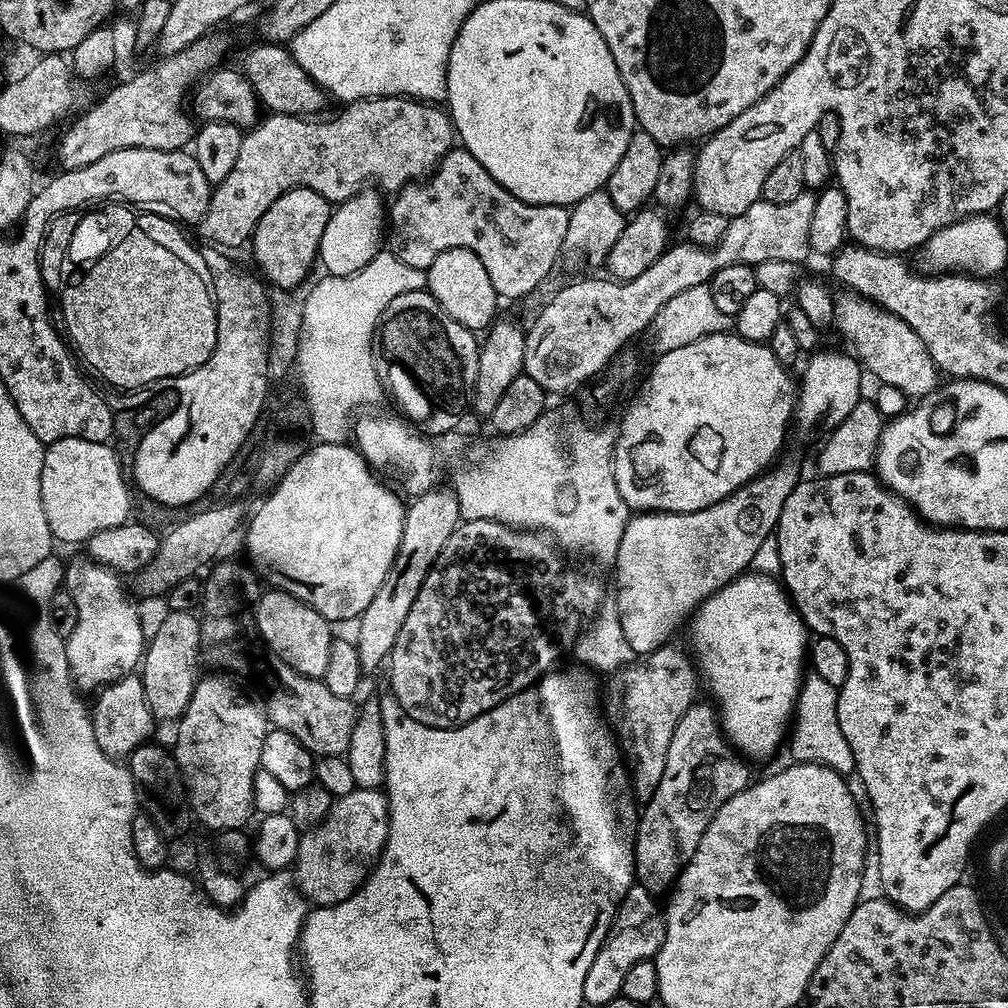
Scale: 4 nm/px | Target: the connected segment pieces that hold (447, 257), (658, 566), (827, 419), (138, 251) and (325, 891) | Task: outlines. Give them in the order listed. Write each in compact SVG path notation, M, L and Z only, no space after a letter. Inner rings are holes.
M465 248L446 250L440 252L438 258L434 258L434 262L426 271L427 291L431 292L438 306L442 306L442 310L450 314L450 318L454 318L454 322L466 326L476 334L487 329L492 321L497 319L498 297L490 278L486 275L486 266L482 266L482 258L478 258L478 254Z
M788 460L785 464L779 464L777 463L775 467L767 472L761 472L759 476L754 477L750 482L746 482L726 498L722 498L718 502L711 504L710 507L703 508L697 512L636 512L629 515L626 530L622 530L622 542L618 546L618 558L614 565L614 571L616 571L616 597L614 597L614 603L618 618L622 622L622 634L626 634L626 642L630 642L633 653L647 654L657 652L659 648L664 647L673 639L672 635L683 624L685 627L686 621L703 600L710 598L710 594L714 594L719 588L729 584L734 577L741 575L751 565L754 553L758 551L758 545L762 543L762 538L775 533L776 523L782 514L782 506L786 506L786 498L790 498L790 490L794 490L794 486L800 483L802 479L800 468L794 461Z
M816 350L811 353L808 365L804 373L798 376L798 391L796 394L796 411L794 413L794 432L800 436L812 436L816 431L831 433L832 429L839 426L843 420L854 410L854 406L862 399L860 392L860 374L862 365L855 355L844 352L820 352Z
M137 228L125 233L102 262L93 261L88 267L90 274L82 272L76 282L61 289L58 306L73 349L109 388L106 399L113 409L145 405L149 400L144 388L168 378L174 380L209 360L217 344L217 316L209 283L201 271L140 236Z
M355 788L350 794L337 796L330 806L330 814L322 823L311 830L305 831L300 837L298 854L294 865L296 885L309 905L325 908L331 904L350 898L363 886L364 879L372 873L373 866L378 862L388 837L388 798L380 788Z

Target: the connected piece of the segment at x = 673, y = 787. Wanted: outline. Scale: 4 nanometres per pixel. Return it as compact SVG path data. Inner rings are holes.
M693 702L678 718L670 750L666 750L666 770L654 794L643 805L636 826L634 846L635 883L653 894L667 893L690 862L706 826L734 794L748 787L749 761L741 756L720 730L718 713L711 703Z

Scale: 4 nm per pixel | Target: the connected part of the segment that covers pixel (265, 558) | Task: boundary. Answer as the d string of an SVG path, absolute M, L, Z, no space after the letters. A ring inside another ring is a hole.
M348 442L342 444L313 443L311 447L301 454L293 465L290 466L289 472L277 482L275 488L269 491L263 498L265 498L265 500L261 502L260 509L258 509L253 516L251 513L250 519L246 524L248 533L244 536L244 544L248 547L249 561L247 560L247 563L254 569L255 575L259 577L259 579L261 576L261 578L268 583L265 585L282 592L289 592L291 596L298 597L302 603L310 604L314 610L318 610L322 613L329 622L348 620L351 618L352 612L353 616L354 614L364 612L368 603L374 598L374 594L378 594L377 587L382 586L384 575L390 574L393 556L398 554L400 526L404 522L404 510L406 507L405 501L401 499L377 473L369 468L368 463L364 461L363 454L357 452L355 447Z

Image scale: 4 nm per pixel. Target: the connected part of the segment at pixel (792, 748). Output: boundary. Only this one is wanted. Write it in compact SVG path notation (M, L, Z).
M809 671L800 682L800 693L796 699L794 719L790 725L790 739L786 744L786 752L798 764L817 764L834 770L840 776L851 777L856 771L854 750L850 750L850 742L846 742L846 734L842 734L842 726L838 726L839 691L830 682L818 678L818 674Z

